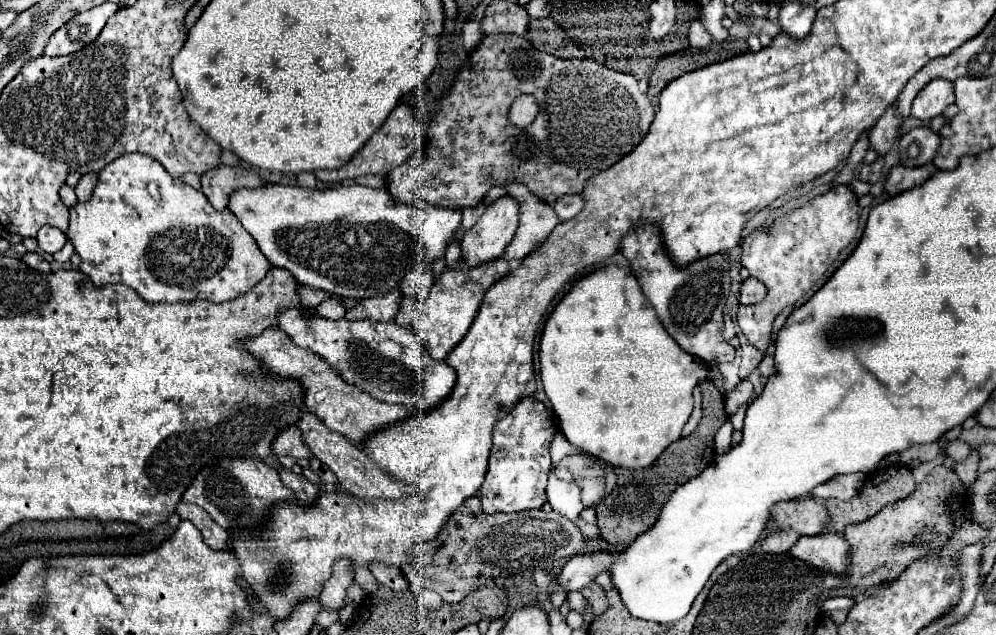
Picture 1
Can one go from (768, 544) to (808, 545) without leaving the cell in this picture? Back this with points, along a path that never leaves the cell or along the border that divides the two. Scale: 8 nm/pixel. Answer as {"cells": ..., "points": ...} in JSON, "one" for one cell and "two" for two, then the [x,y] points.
{"cells":"two","points":[[788,553],[788,551],[797,543],[797,540],[799,540],[799,538],[802,535]]}

